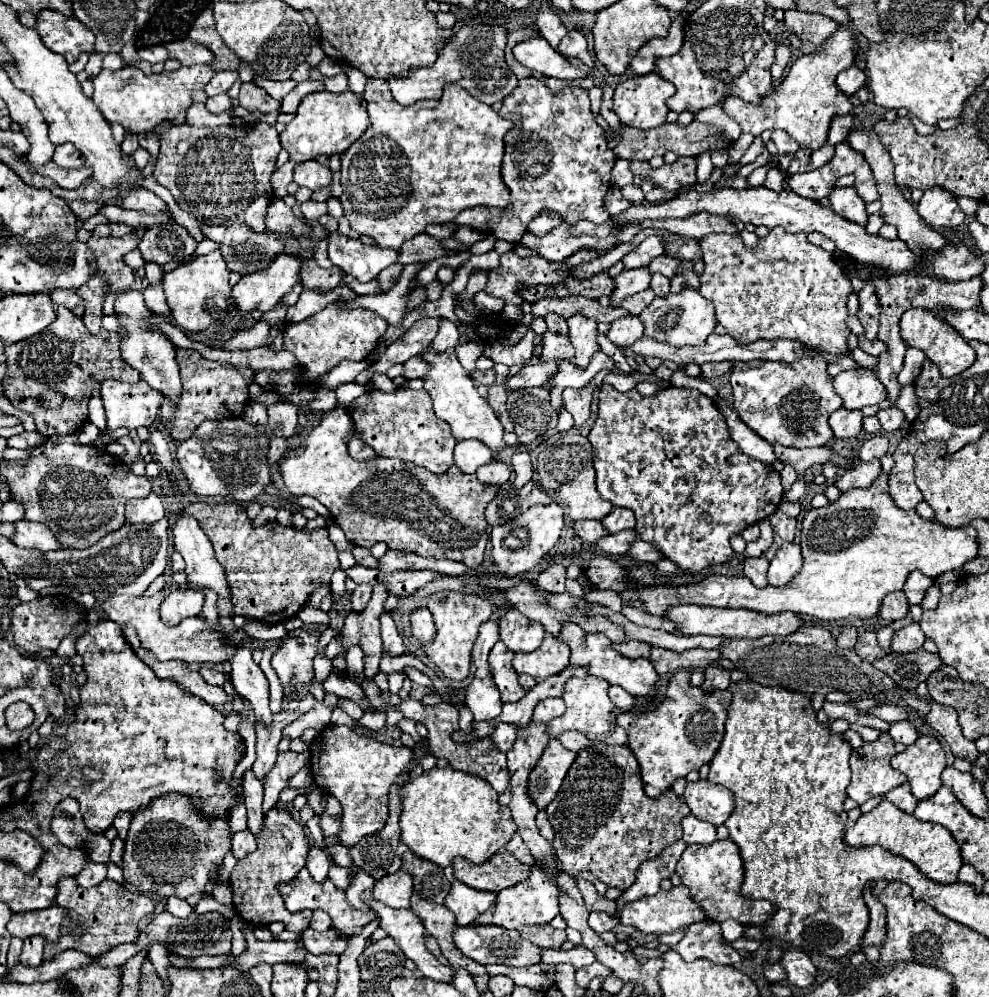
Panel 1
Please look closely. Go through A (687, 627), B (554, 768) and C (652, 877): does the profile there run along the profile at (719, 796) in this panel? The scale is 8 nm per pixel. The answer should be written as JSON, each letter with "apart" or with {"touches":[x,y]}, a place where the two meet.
{"A":"apart","B":"apart","C":"apart"}

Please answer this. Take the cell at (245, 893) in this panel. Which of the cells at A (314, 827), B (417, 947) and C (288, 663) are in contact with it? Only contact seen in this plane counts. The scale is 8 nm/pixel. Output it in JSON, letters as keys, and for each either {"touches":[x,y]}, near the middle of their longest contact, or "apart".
{"A":{"touches":[306,831]},"B":"apart","C":"apart"}

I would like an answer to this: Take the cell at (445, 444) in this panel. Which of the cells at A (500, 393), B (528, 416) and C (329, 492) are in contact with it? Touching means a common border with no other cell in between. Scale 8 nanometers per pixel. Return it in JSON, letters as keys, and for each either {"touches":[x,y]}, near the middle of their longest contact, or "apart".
{"A":"apart","B":"apart","C":{"touches":[415,464]}}

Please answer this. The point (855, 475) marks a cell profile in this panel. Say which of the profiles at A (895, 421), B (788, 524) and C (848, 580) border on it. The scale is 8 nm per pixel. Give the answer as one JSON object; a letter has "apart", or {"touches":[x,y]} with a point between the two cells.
{"A":"apart","B":"apart","C":{"touches":[864,487]}}

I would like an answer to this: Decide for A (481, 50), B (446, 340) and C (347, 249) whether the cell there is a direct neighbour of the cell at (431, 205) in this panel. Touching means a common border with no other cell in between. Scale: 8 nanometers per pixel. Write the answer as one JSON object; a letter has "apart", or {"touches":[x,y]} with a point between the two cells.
{"A":{"touches":[440,96]},"B":"apart","C":{"touches":[387,247]}}

